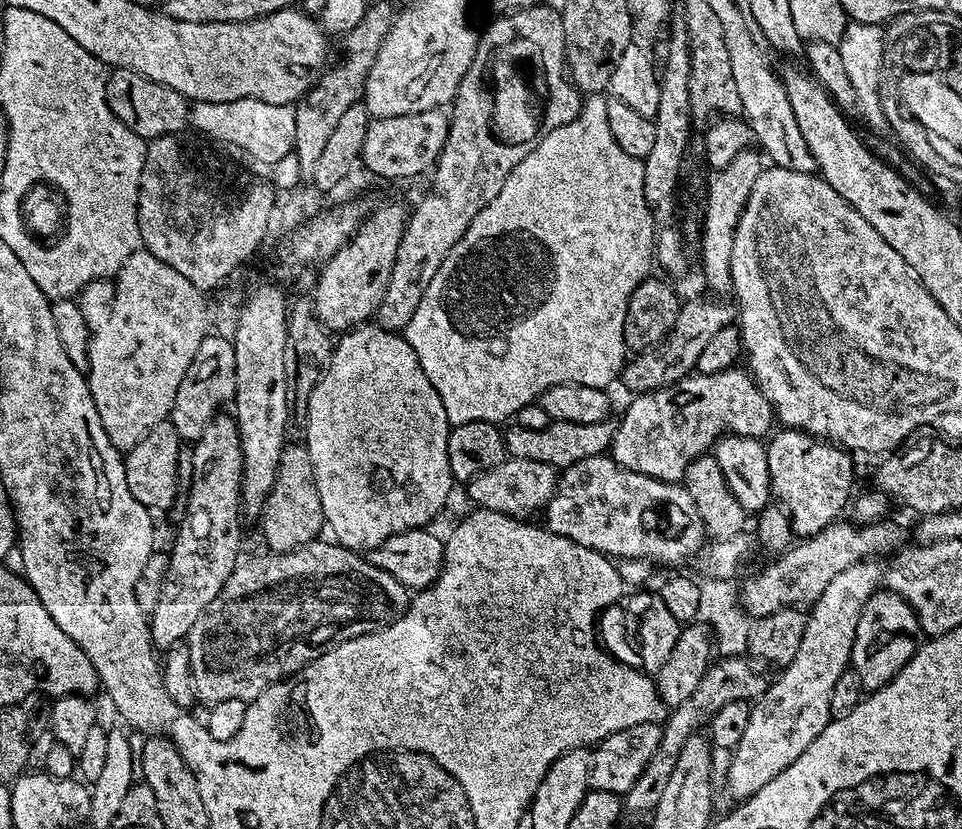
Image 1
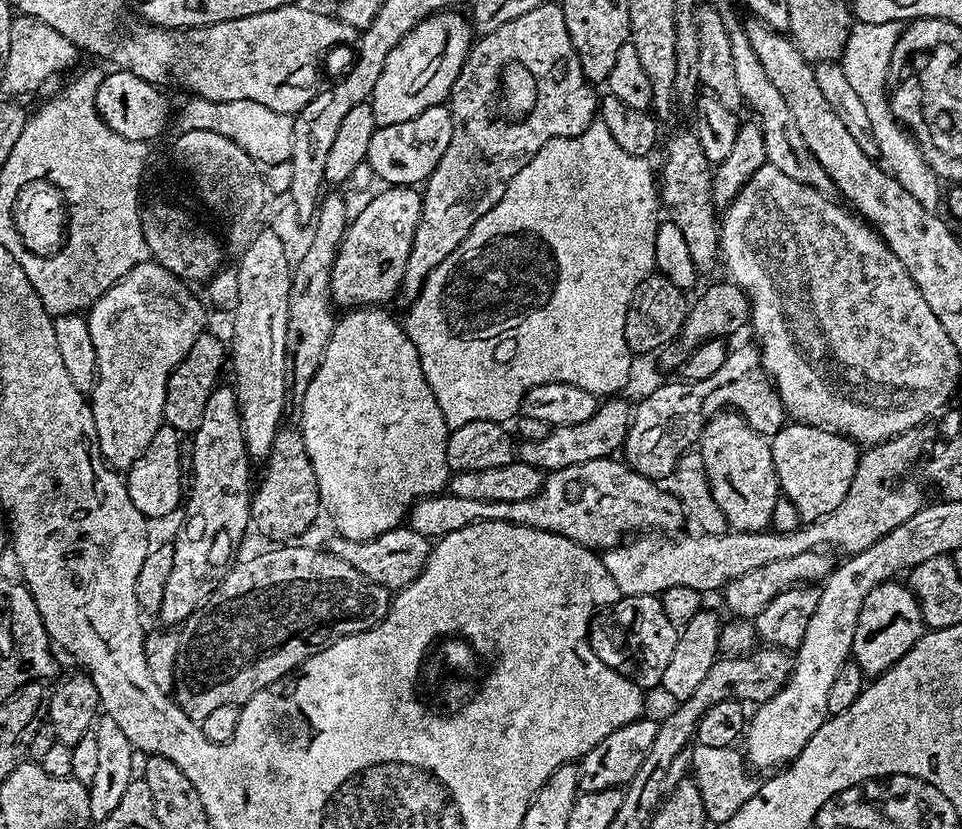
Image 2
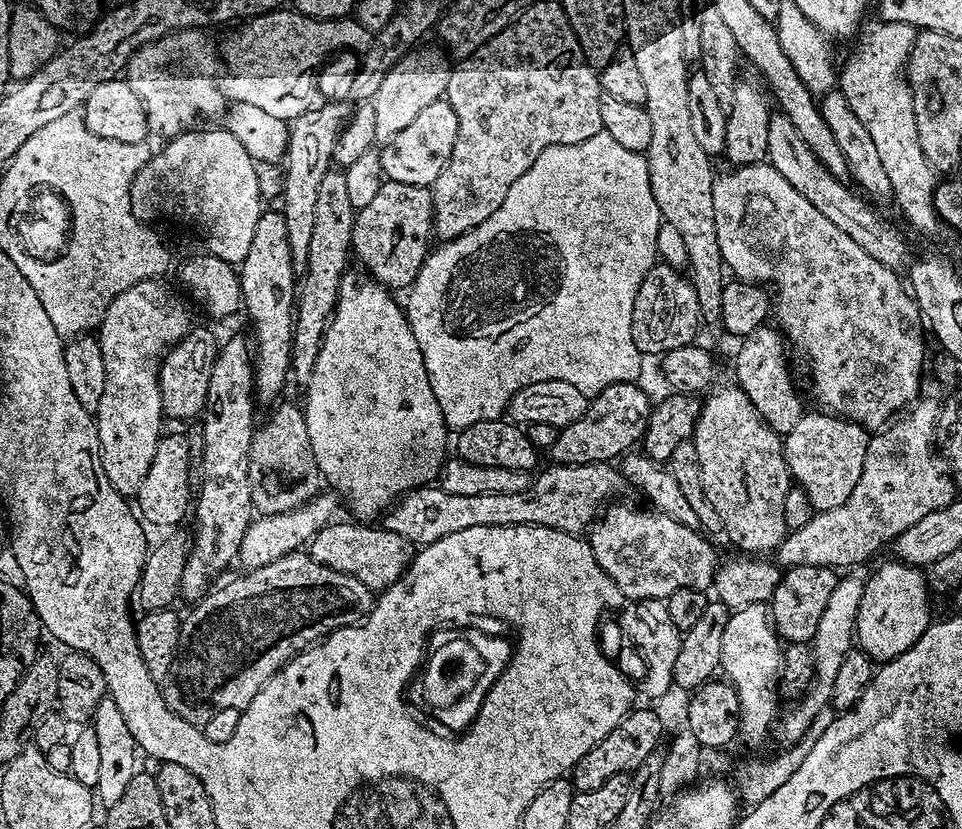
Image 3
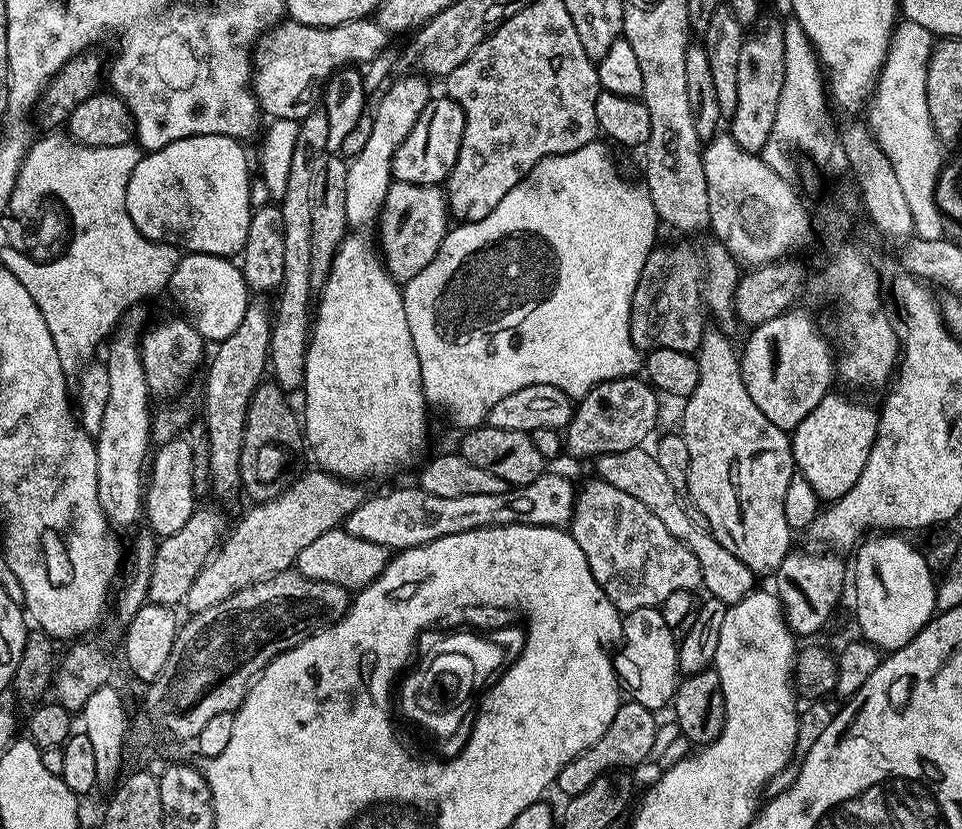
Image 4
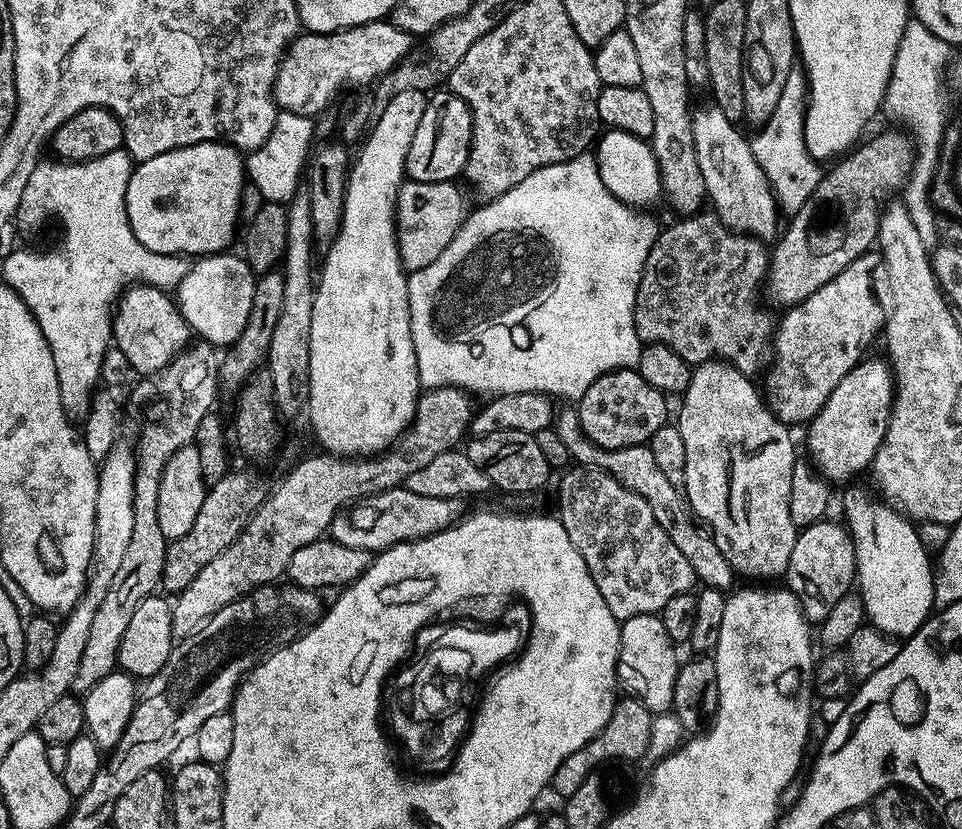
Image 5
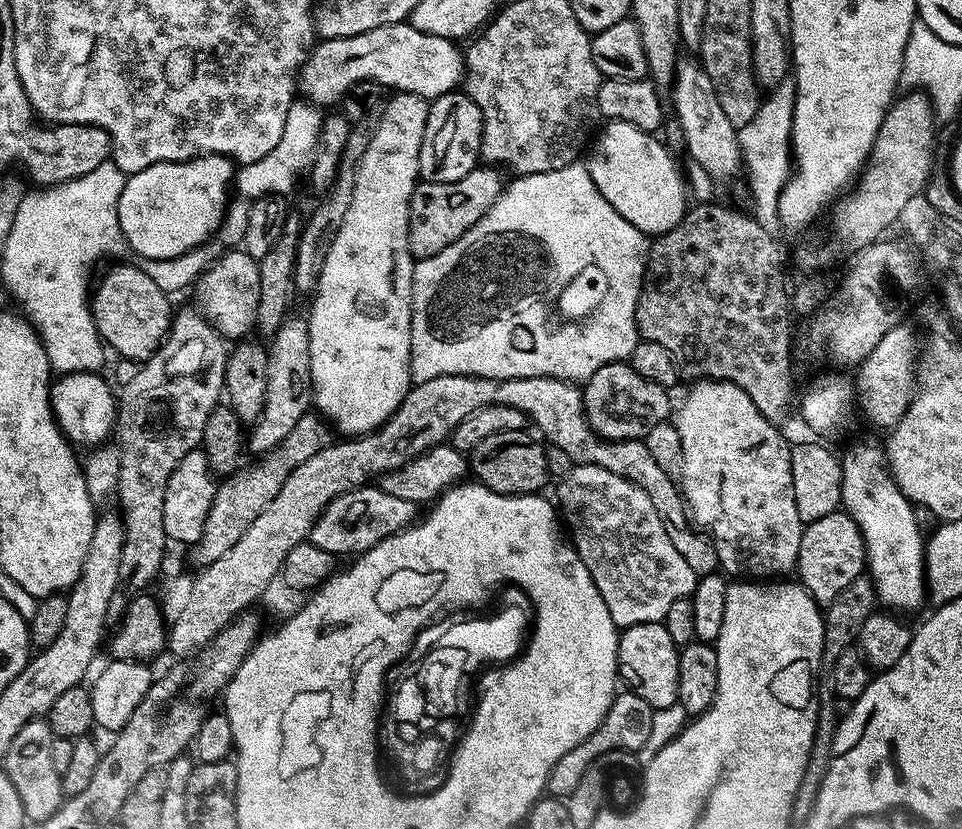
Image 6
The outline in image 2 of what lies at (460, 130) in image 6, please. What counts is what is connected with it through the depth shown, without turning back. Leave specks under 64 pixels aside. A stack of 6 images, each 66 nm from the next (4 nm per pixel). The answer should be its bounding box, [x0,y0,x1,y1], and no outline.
[366,104,452,186]

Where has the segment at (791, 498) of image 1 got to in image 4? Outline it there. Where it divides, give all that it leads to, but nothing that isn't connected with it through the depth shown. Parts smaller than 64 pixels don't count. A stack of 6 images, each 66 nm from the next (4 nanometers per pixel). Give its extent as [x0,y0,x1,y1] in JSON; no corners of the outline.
[790,390,879,501]

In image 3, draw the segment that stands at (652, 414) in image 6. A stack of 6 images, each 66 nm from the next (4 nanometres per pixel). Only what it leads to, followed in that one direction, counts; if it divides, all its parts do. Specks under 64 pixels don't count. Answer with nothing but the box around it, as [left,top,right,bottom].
[550,383,650,464]

